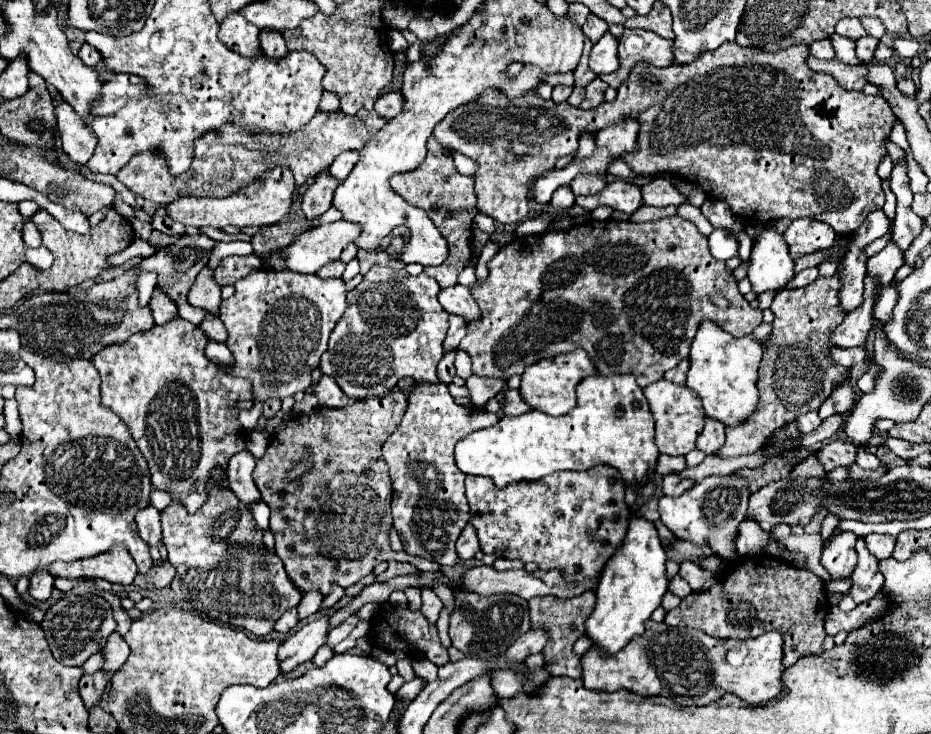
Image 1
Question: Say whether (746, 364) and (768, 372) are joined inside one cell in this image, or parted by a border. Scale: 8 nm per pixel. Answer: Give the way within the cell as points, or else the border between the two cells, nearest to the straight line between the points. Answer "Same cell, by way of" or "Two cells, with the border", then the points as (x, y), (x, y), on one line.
Two cells, with the border (744, 422), (746, 419), (749, 419), (749, 416), (753, 415), (757, 407), (759, 397), (757, 388), (758, 369), (764, 356), (764, 351)

